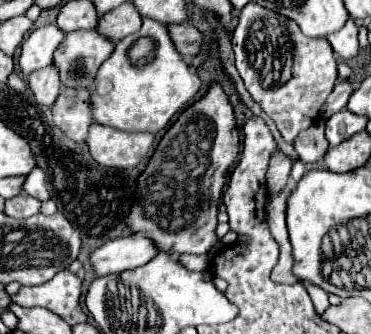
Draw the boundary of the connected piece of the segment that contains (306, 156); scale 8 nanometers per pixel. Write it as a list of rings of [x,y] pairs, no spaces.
[[[317,119],[295,141],[295,151],[299,153],[299,159],[309,165],[321,163],[327,149],[329,149],[329,143],[325,139],[325,121],[323,119]]]

